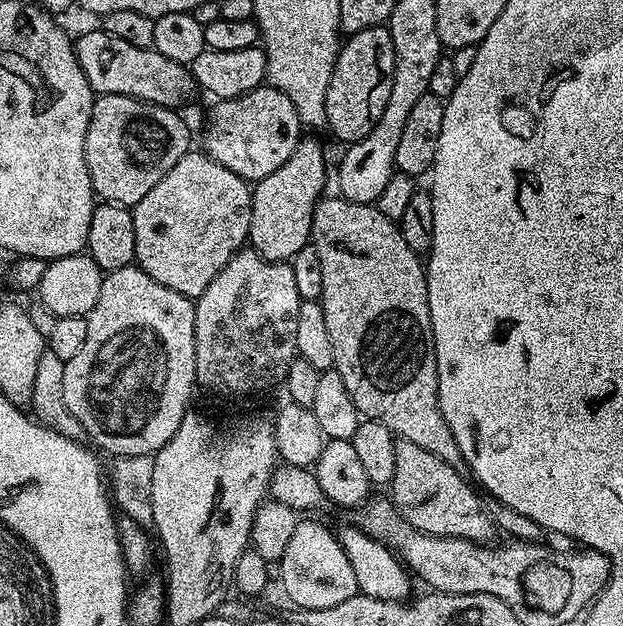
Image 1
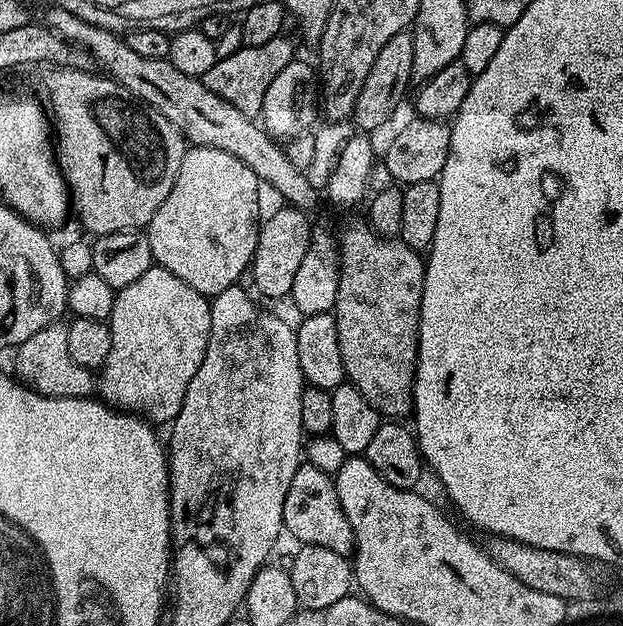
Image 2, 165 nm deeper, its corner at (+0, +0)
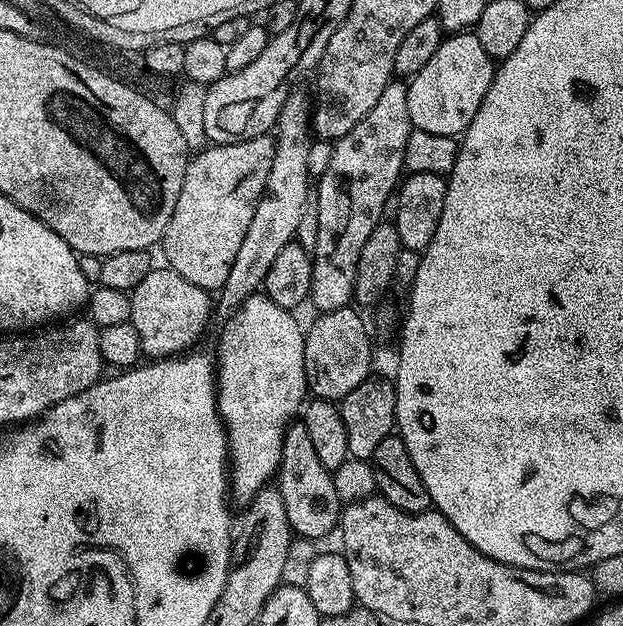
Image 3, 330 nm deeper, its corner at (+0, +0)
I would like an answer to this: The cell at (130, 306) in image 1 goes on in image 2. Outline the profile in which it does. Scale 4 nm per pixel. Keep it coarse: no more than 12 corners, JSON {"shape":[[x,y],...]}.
{"shape":[[154,266],[116,292],[99,399],[175,420],[209,297]]}

